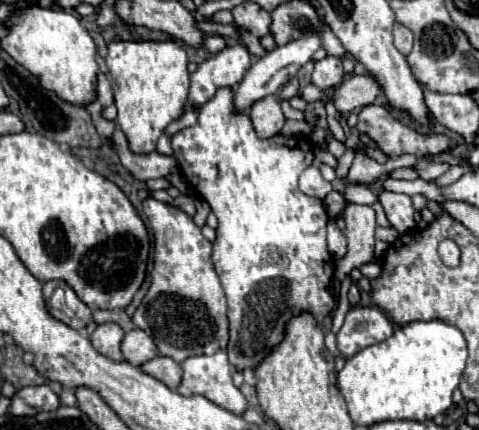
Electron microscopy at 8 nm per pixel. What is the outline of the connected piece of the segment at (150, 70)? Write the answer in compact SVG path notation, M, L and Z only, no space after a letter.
M113 39L107 45L109 81L119 109L117 123L127 135L129 147L135 153L155 151L163 129L179 119L185 111L189 93L187 53L179 41L121 41Z

